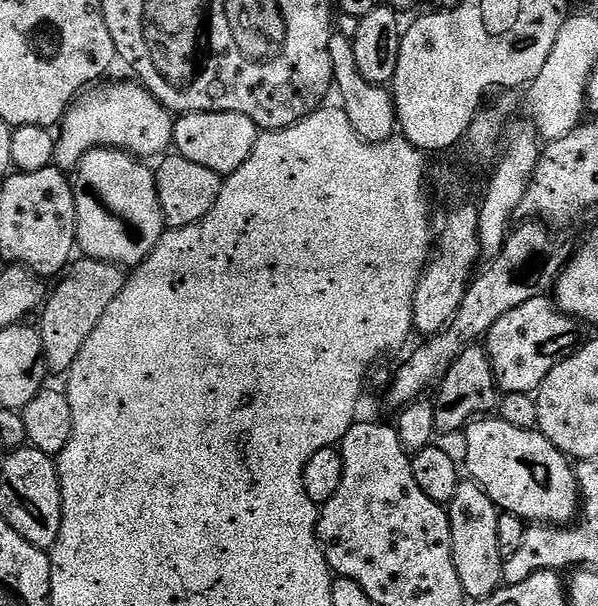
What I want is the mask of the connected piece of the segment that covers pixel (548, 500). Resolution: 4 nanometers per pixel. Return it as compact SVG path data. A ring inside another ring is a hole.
M478 418L466 425L464 429L464 437L466 436L466 464L464 460L464 468L468 471L469 479L475 484L479 484L488 494L488 498L492 498L492 502L502 511L510 512L513 516L518 516L527 522L537 522L539 524L557 524L565 526L577 517L580 511L580 493L578 490L578 473L575 465L571 463L564 453L553 444L548 437L542 435L537 430L516 430L516 426L508 426L508 422L497 418Z

